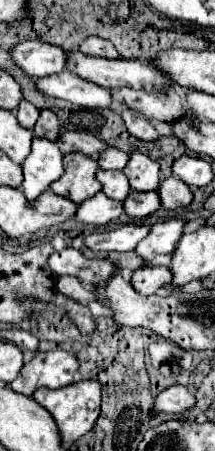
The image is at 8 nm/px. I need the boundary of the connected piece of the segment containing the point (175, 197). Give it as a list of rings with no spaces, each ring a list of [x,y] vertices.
[[[175,176],[165,178],[159,188],[157,194],[161,198],[161,206],[167,210],[175,210],[181,206],[187,206],[193,200],[193,192],[189,190],[189,186],[181,180],[177,180]]]

